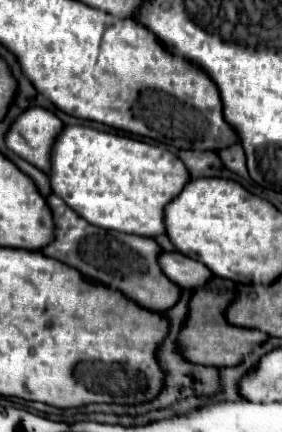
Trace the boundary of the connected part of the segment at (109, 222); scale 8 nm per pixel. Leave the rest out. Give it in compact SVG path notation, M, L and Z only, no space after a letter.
M64 126L50 148L48 180L52 192L86 222L138 236L164 234L162 208L172 200L190 174L172 152L146 142L94 130Z

